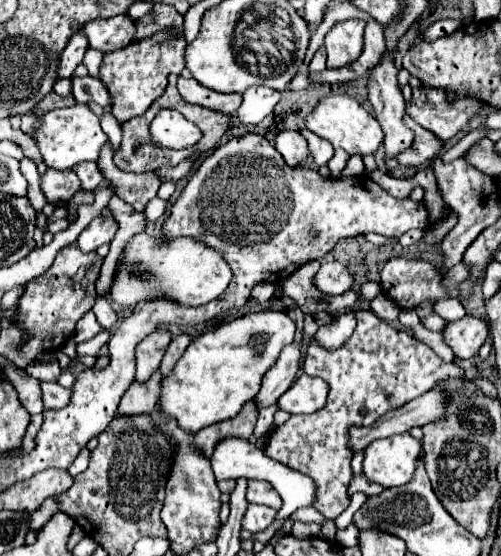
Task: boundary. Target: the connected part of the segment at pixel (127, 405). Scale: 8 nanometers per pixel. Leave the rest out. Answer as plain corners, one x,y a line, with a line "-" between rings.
156,372
146,384
132,382
128,392
122,396
122,402
118,406
116,416
140,416
140,414
150,414
160,396
160,372

